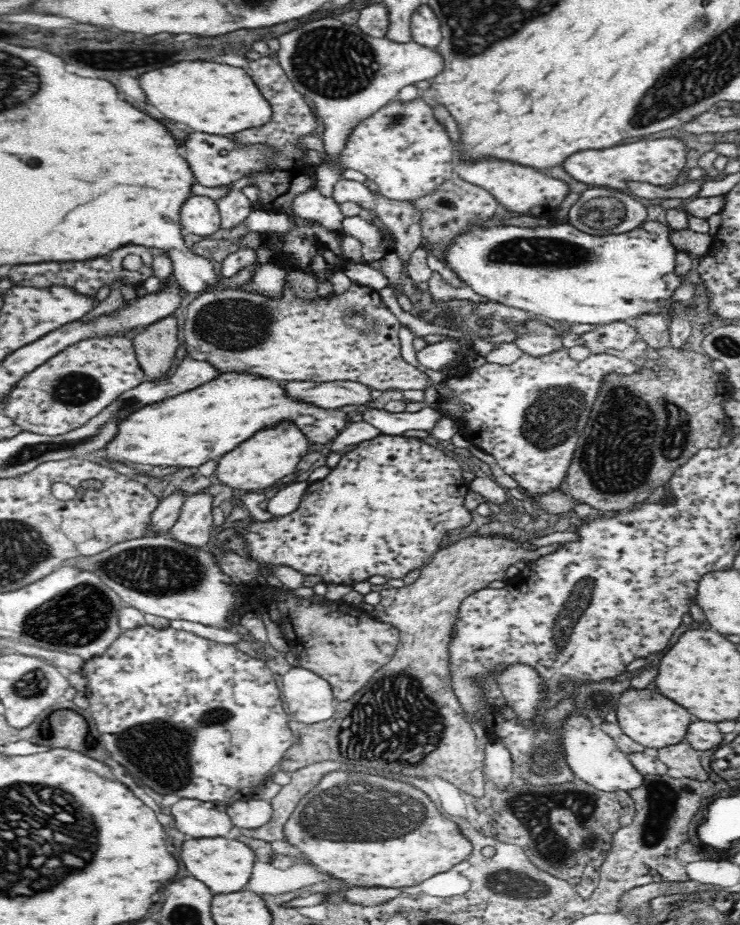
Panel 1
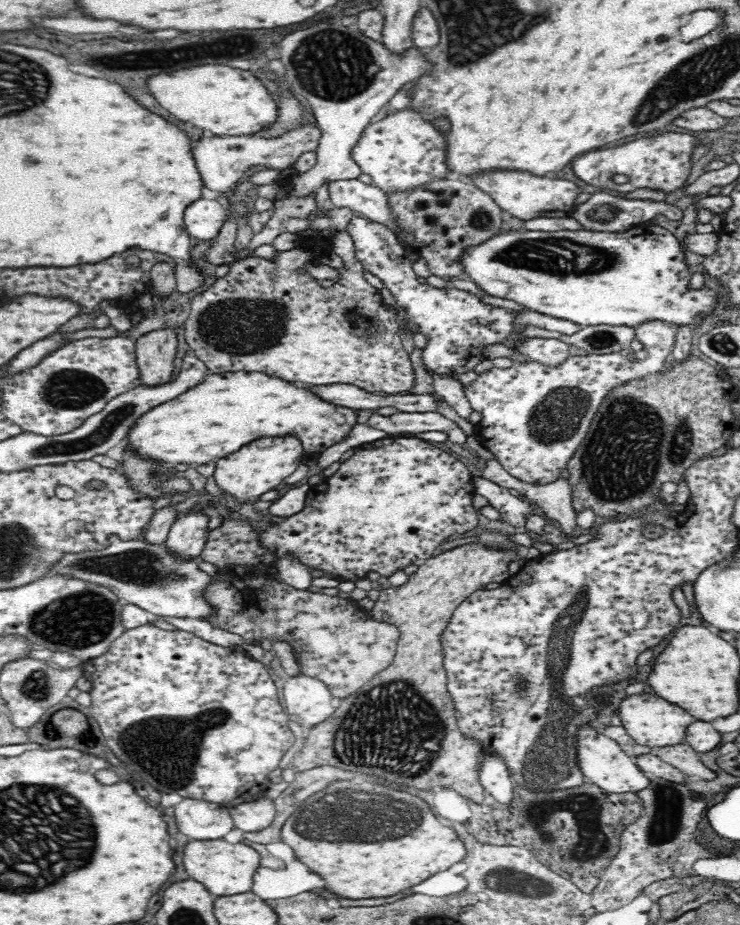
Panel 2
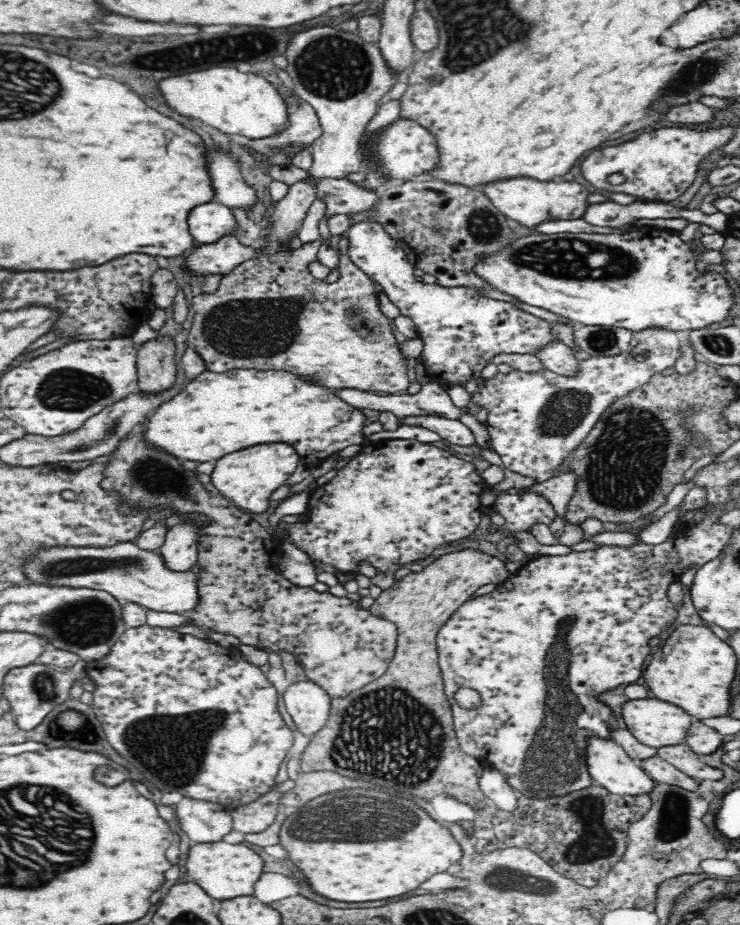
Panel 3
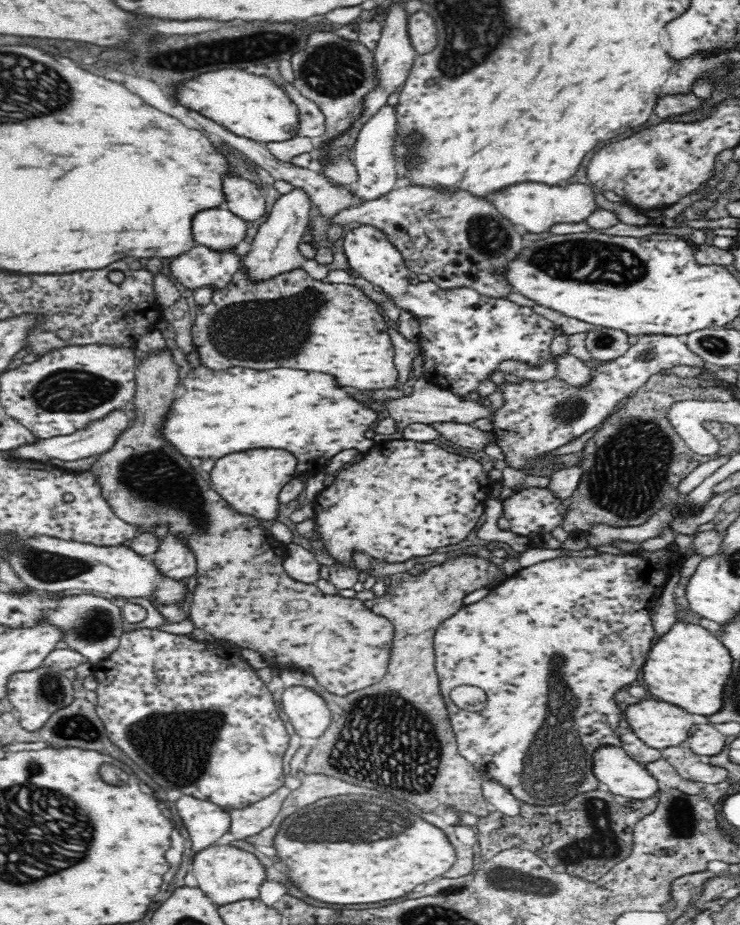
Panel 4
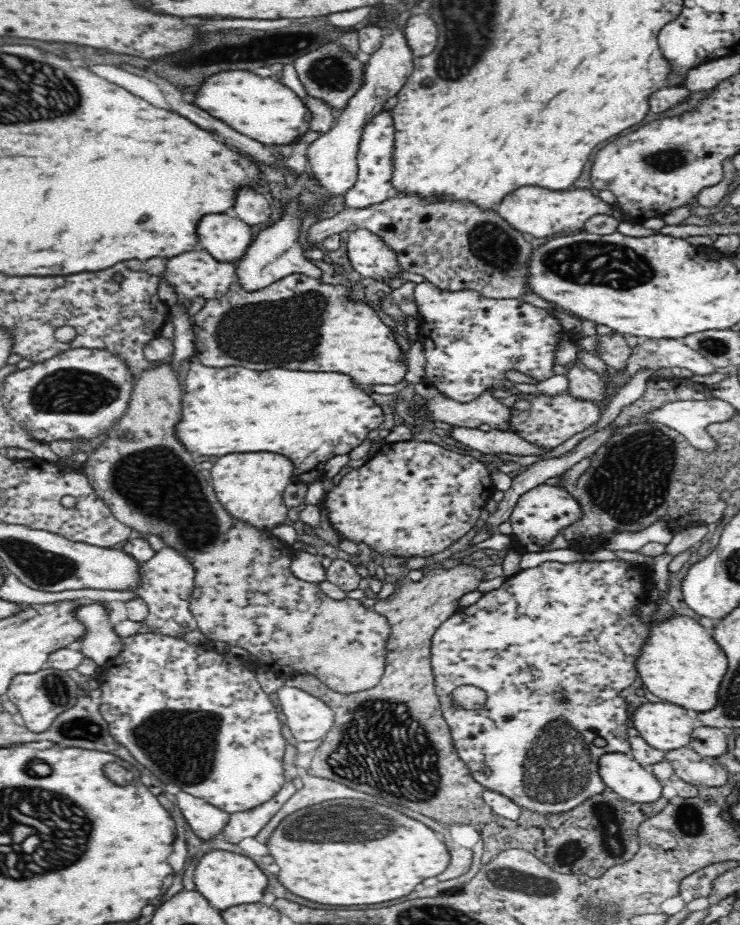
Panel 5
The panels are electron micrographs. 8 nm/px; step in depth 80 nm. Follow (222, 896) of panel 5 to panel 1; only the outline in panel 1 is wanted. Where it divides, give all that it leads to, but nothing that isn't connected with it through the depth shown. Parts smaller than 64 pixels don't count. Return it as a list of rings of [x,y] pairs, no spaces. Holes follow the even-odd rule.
[[[191,837],[182,846],[182,860],[184,860],[186,870],[194,878],[210,887],[214,895],[244,890],[244,886],[248,884],[248,878],[252,874],[255,859],[254,851],[246,844],[236,839],[227,839],[227,837],[198,839]]]

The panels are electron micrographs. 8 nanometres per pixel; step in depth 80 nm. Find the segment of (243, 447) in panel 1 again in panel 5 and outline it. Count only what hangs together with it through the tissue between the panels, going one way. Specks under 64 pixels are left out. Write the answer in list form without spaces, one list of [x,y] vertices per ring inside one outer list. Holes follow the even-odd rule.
[[[270,452],[226,454],[213,464],[210,471],[210,481],[218,500],[235,518],[267,531],[286,520],[288,507],[284,505],[282,494],[284,488],[295,480],[294,466],[286,456]]]

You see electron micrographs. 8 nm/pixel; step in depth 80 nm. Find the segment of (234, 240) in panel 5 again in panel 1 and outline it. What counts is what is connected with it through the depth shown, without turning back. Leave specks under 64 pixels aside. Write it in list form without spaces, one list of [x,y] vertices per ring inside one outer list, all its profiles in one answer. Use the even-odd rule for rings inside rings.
[[[191,196],[179,212],[181,228],[186,234],[210,236],[221,228],[217,202],[206,196]]]

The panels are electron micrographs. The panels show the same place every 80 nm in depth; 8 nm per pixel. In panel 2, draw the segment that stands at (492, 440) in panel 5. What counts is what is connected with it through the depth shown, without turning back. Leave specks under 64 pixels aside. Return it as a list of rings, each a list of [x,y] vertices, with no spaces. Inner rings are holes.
[[[398,412],[390,416],[373,413],[367,424],[394,437],[407,432],[422,433],[440,430],[440,432],[448,434],[450,442],[461,446],[464,446],[466,438],[468,438],[468,435],[456,423],[444,418],[438,412]]]

